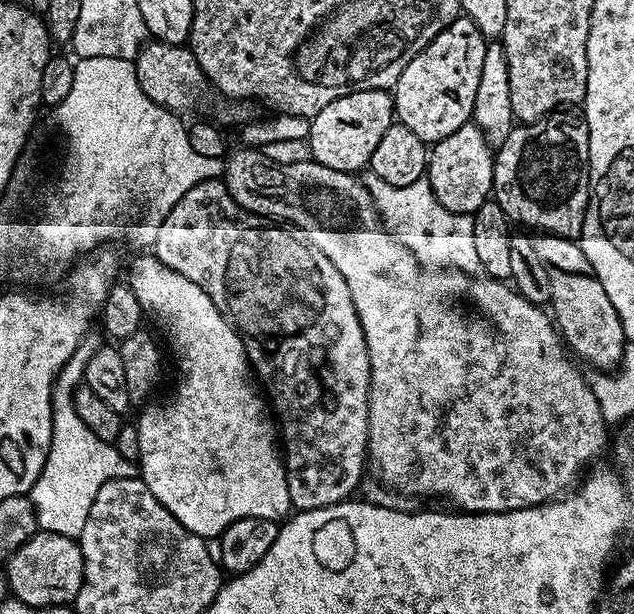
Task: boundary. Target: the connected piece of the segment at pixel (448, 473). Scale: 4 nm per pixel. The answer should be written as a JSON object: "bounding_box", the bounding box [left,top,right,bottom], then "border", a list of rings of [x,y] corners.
{"bounding_box":[224,148,608,513],"border":[[[261,148],[238,149],[233,153],[234,150],[224,161],[226,190],[230,192],[232,199],[236,199],[236,203],[249,213],[257,213],[259,217],[289,223],[295,229],[303,229],[308,239],[312,239],[312,243],[316,243],[316,247],[320,247],[320,251],[324,251],[324,255],[332,259],[332,267],[336,267],[336,271],[344,275],[344,283],[348,283],[348,291],[352,295],[352,303],[356,307],[356,315],[360,319],[360,327],[364,331],[370,356],[368,461],[372,469],[374,465],[379,479],[387,485],[383,485],[387,490],[395,494],[396,492],[411,493],[414,497],[447,497],[454,504],[451,506],[467,513],[507,513],[545,505],[548,501],[561,498],[563,494],[579,484],[583,474],[601,455],[602,448],[605,445],[607,448],[608,423],[602,414],[602,405],[596,403],[596,395],[592,391],[590,381],[582,378],[581,371],[570,362],[571,354],[551,314],[543,306],[533,305],[531,301],[520,296],[517,289],[502,279],[461,273],[459,269],[424,267],[419,254],[400,244],[393,233],[382,224],[382,218],[378,216],[378,208],[374,206],[369,189],[353,173],[332,170],[313,159],[279,165],[277,161],[267,157]]]}

